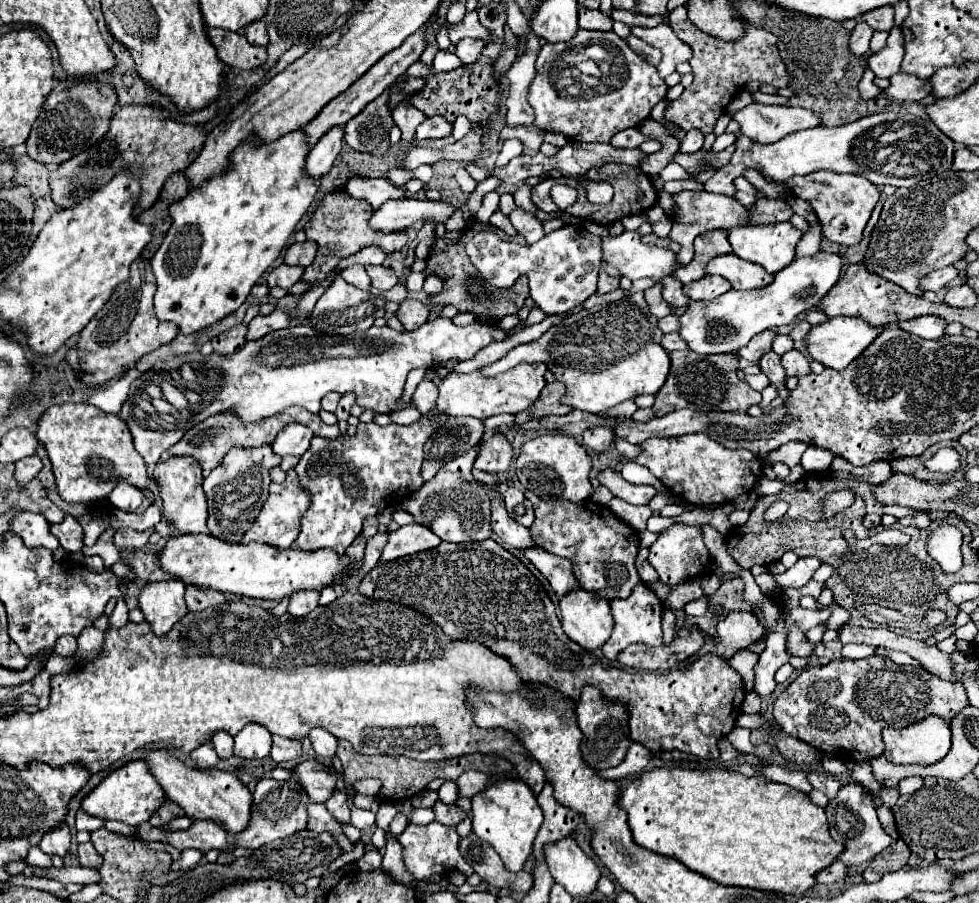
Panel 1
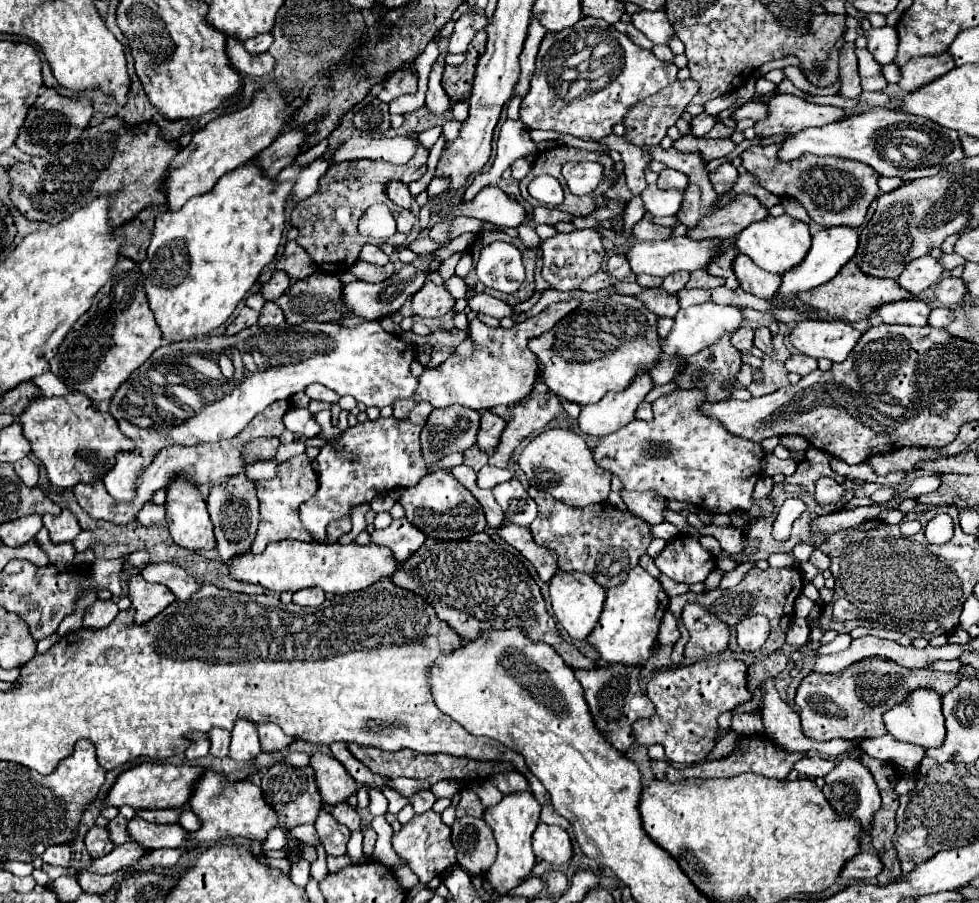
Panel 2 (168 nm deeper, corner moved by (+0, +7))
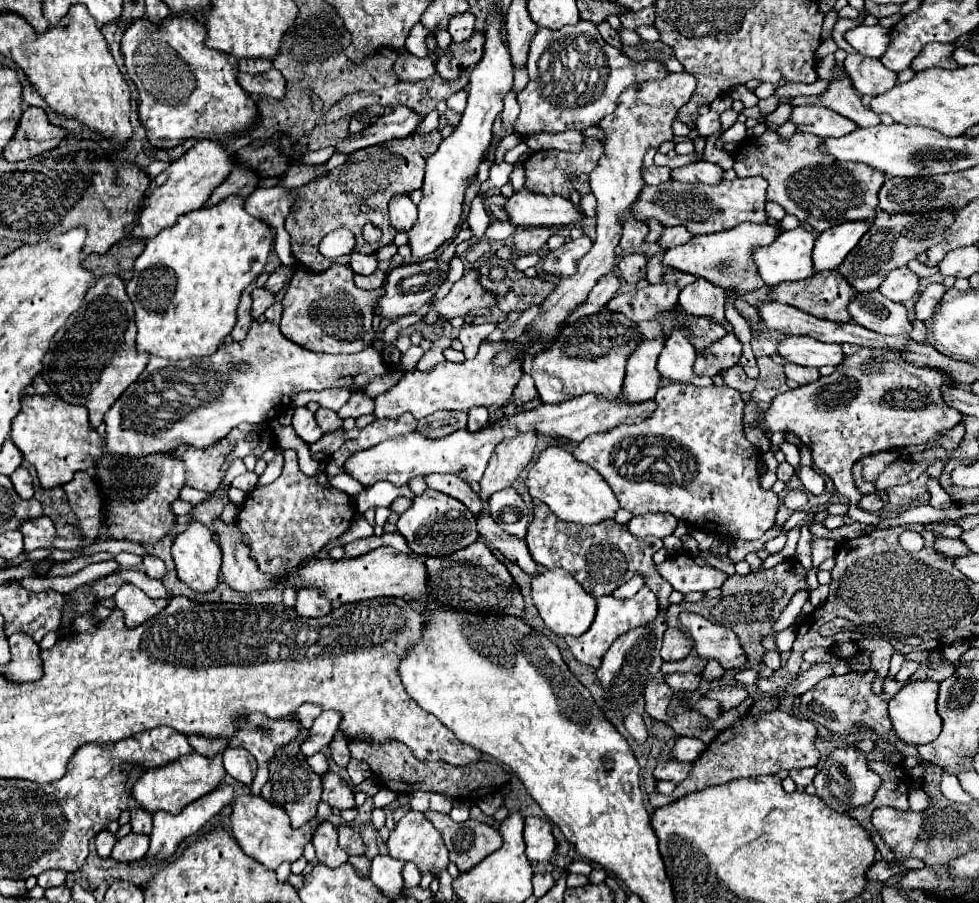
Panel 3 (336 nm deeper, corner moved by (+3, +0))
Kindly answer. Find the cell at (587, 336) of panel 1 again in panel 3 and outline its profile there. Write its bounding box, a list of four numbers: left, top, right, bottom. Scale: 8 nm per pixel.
[531,309,643,403]

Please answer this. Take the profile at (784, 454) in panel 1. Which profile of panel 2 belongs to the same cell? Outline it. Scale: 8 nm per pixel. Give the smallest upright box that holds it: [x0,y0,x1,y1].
[780,436,808,452]

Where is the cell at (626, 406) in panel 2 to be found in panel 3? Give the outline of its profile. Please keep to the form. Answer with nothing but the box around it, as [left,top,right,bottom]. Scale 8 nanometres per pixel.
[623,333,667,403]

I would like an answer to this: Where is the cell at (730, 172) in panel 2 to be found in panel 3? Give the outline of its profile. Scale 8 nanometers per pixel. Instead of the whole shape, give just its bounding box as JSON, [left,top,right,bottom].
[673,161,723,185]

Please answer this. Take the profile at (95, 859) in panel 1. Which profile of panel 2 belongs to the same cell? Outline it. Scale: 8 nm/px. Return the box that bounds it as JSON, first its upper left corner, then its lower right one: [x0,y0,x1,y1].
[84,826,114,858]

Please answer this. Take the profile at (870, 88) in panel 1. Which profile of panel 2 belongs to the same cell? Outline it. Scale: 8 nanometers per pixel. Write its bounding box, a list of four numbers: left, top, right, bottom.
[856,50,888,90]

